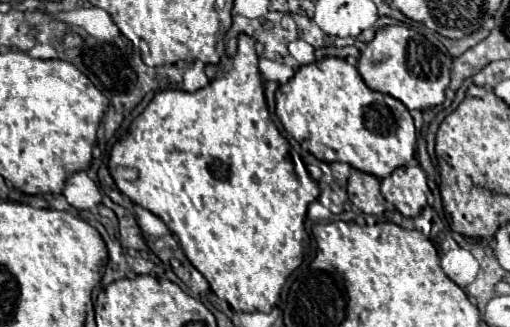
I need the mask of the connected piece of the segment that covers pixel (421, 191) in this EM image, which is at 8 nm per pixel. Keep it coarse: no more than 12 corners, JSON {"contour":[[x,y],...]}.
{"contour":[[398,167],[382,179],[382,195],[402,215],[426,207],[420,167]]}

